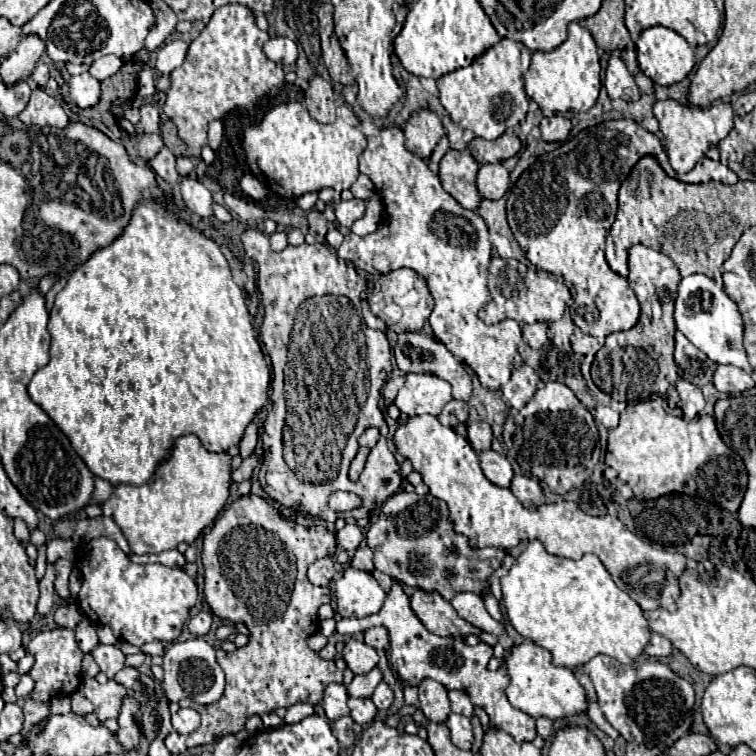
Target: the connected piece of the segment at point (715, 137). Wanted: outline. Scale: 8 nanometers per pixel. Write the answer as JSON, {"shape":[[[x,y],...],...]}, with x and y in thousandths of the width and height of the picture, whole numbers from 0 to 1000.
{"shape":[[[881,131],[865,136],[865,155],[873,163],[873,173],[878,179],[878,194],[889,224],[894,229],[910,229],[934,205],[934,194],[939,197],[942,189],[952,189],[966,176],[971,147],[963,136],[947,136],[942,142],[915,142]]]}

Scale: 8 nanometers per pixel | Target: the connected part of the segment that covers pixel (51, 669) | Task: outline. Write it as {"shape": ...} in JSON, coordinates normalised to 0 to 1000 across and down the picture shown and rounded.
{"shape":[[[74,829],[69,835],[58,835],[50,837],[34,856],[34,861],[40,866],[48,869],[45,882],[37,888],[37,893],[45,898],[45,911],[37,919],[45,927],[56,927],[56,930],[66,930],[66,925],[71,919],[95,919],[98,914],[103,914],[106,903],[108,903],[108,893],[106,893],[106,882],[108,882],[108,869],[111,864],[106,861],[101,845],[98,845],[98,835],[95,832],[82,832]]]}

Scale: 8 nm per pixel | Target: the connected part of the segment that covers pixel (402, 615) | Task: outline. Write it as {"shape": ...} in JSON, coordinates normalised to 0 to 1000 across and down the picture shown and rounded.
{"shape":[[[521,769],[519,782],[513,784],[505,806],[497,813],[489,813],[484,819],[447,819],[444,835],[450,840],[468,840],[468,837],[484,835],[500,824],[505,824],[516,837],[516,858],[519,858],[516,877],[519,877],[521,890],[529,896],[529,901],[534,906],[553,909],[556,901],[561,901],[566,896],[566,898],[585,903],[593,914],[614,914],[627,933],[638,935],[646,943],[653,964],[664,964],[664,967],[675,970],[680,975],[680,980],[688,980],[688,983],[706,980],[709,951],[680,938],[667,917],[667,911],[675,903],[669,882],[661,882],[656,888],[646,885],[646,874],[651,869],[648,853],[635,848],[630,856],[622,856],[608,843],[579,843],[579,840],[571,840],[569,835],[563,835],[563,829],[558,829],[556,819],[548,813],[545,803],[542,803],[542,792],[526,769]]]}

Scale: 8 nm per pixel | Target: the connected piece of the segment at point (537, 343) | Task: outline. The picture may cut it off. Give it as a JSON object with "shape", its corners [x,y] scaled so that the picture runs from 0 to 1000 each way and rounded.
{"shape":[[[706,427],[706,430],[690,430],[690,443],[693,451],[704,459],[704,462],[714,462],[725,454],[725,443],[722,443],[725,433],[722,427]]]}

